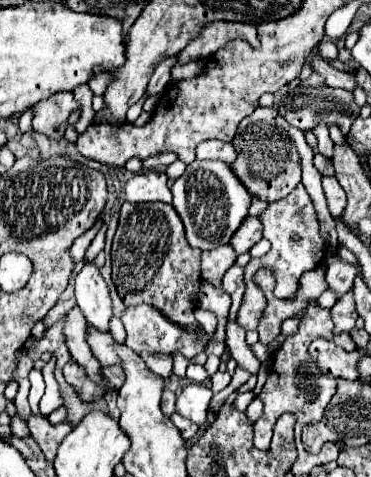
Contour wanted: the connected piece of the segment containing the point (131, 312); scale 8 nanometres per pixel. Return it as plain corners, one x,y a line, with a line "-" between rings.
134,305
134,307
126,307
122,311
122,323
126,327
126,345
134,351
134,353
142,353
142,351
150,351
150,353
182,353
184,357
192,359
198,353
204,351
206,347
206,331
202,325
198,325
196,329
188,329
184,325
178,325
174,321
170,321
160,309
156,309
154,305

